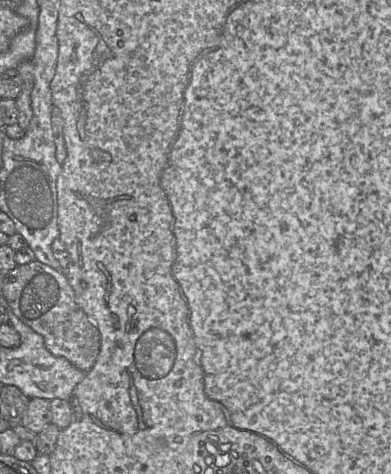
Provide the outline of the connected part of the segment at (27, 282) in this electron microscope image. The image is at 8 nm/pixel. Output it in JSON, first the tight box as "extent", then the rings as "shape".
{"extent":[2,260,100,372],"shape":[[[38,260],[17,265],[4,276],[2,296],[13,313],[42,336],[45,347],[51,354],[65,358],[84,372],[93,367],[100,350],[100,332],[77,304],[66,273]]]}

